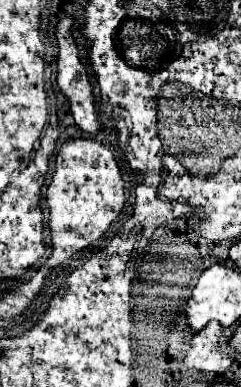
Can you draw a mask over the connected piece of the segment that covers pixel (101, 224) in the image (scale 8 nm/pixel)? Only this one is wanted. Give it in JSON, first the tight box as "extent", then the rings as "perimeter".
{"extent":[47,138,123,262],"perimeter":[[[75,138],[61,144],[55,156],[55,172],[47,188],[49,206],[49,236],[51,256],[49,260],[61,262],[77,250],[83,250],[105,234],[115,216],[123,210],[123,178],[113,152],[101,142],[91,138]]]}

